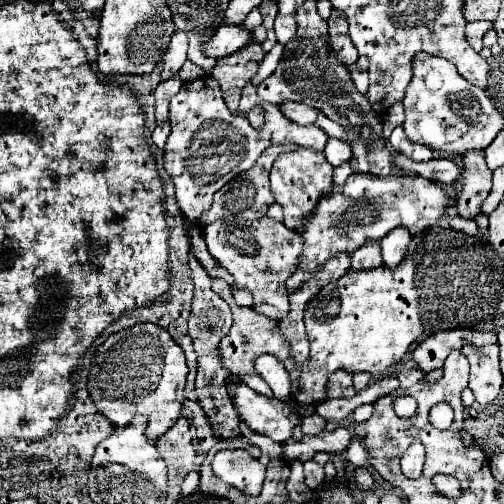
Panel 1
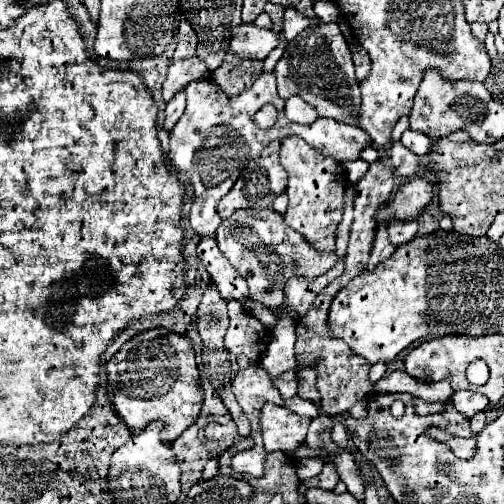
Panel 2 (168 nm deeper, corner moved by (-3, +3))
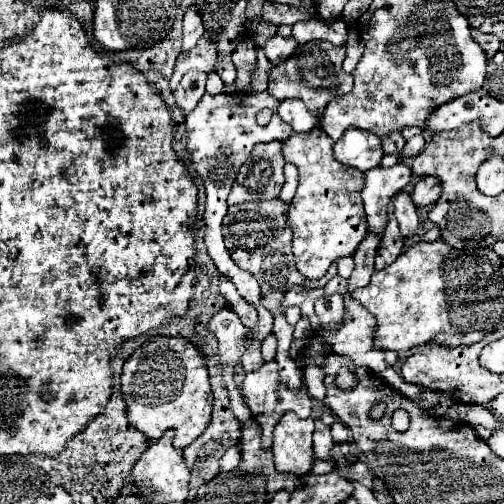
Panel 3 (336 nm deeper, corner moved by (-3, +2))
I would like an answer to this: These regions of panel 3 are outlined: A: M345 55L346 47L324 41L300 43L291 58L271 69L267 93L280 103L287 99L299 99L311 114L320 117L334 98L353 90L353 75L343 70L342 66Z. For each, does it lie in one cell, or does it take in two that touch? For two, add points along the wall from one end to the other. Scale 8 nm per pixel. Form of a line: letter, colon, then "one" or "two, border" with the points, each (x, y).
A: one

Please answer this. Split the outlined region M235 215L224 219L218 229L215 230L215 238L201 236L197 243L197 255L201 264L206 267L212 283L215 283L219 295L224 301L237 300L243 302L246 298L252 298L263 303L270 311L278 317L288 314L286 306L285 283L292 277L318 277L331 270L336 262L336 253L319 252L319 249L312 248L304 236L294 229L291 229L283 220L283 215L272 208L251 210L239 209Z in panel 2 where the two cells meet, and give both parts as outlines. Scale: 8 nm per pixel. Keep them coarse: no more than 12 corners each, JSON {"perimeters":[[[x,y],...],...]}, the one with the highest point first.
{"perimeters":[[[272,208],[239,209],[215,230],[250,298],[288,314],[285,283],[331,270]],[[213,237],[196,251],[224,301],[250,297],[247,281],[222,255]]]}

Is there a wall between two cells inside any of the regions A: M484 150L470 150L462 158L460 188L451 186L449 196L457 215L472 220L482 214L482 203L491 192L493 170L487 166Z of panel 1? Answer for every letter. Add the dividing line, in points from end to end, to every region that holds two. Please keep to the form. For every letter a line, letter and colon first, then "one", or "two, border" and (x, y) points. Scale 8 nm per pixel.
A: one

